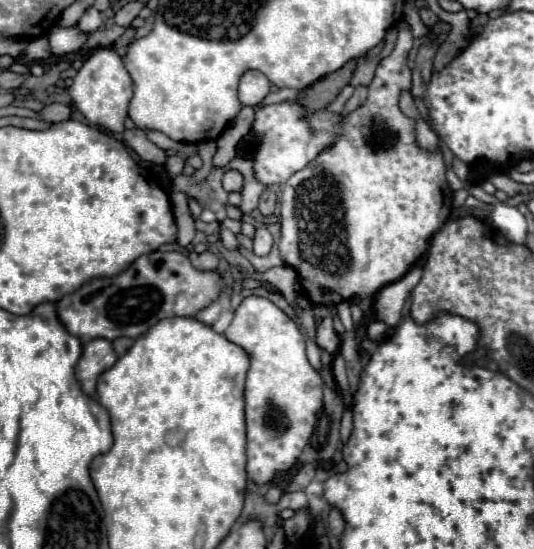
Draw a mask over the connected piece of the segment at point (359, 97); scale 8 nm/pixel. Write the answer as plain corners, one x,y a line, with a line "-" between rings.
356,87
354,89
354,95
346,103
346,113
354,111
358,105
362,105
366,101
366,93
368,93
368,87

